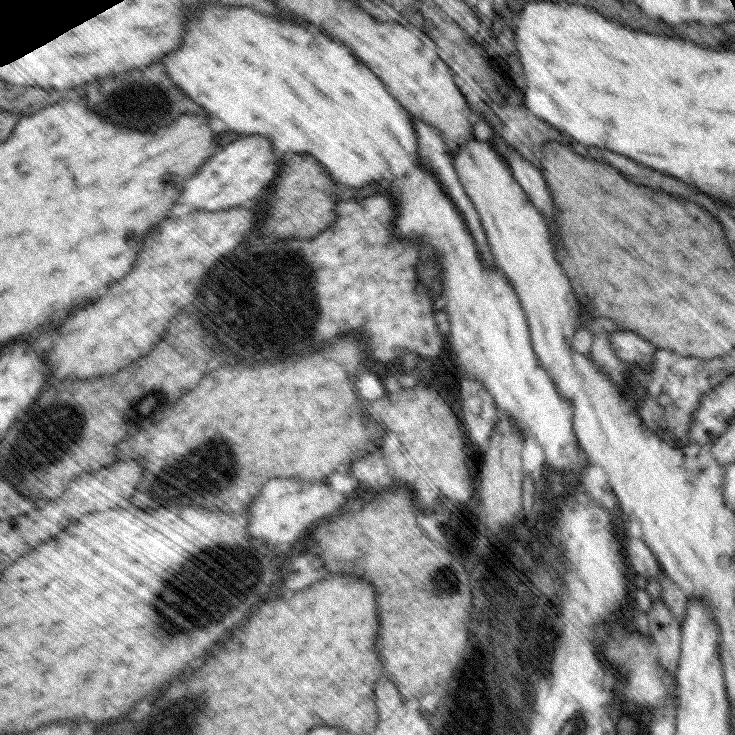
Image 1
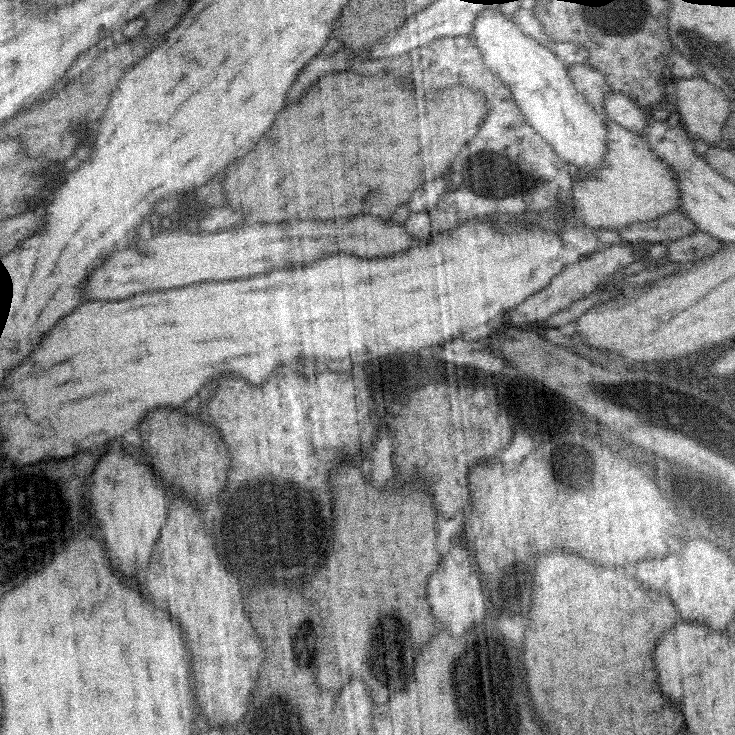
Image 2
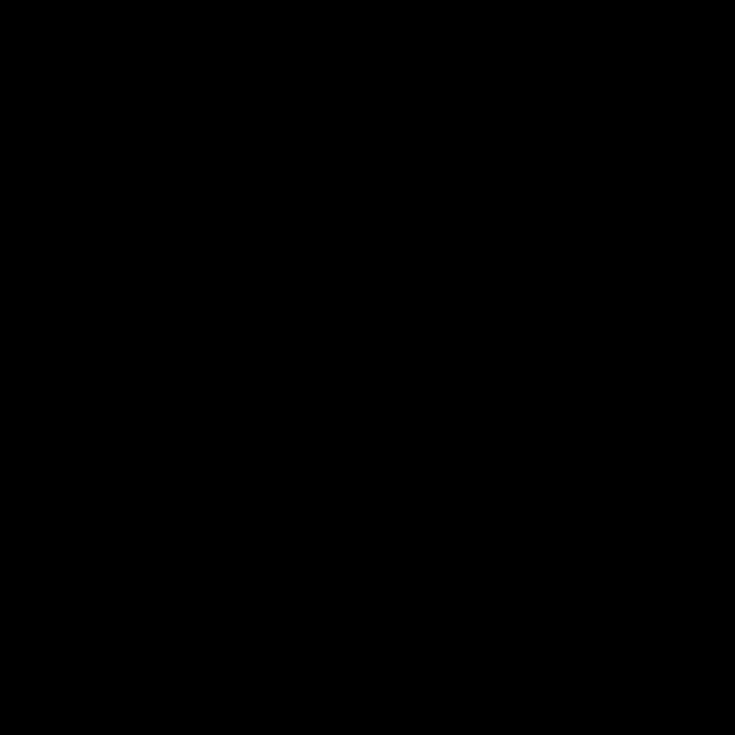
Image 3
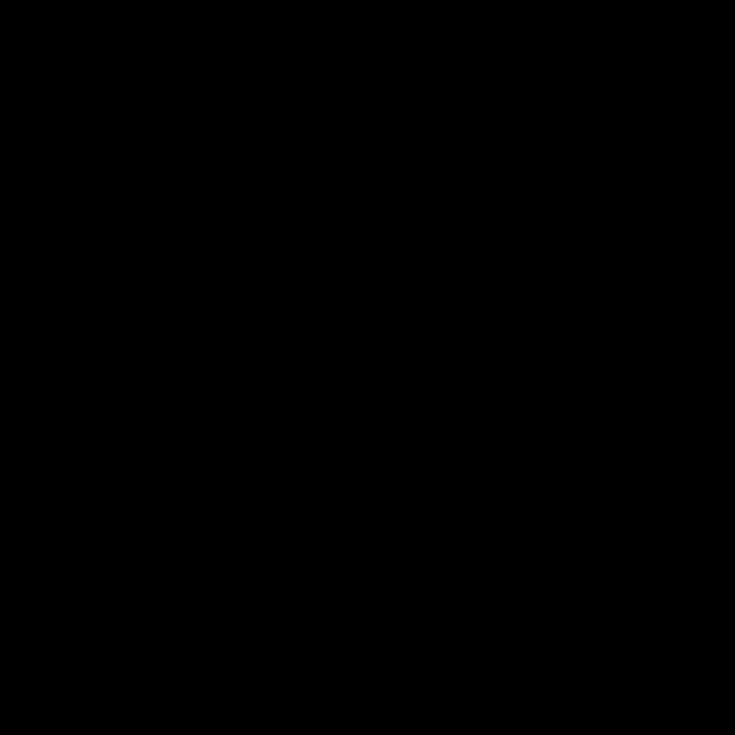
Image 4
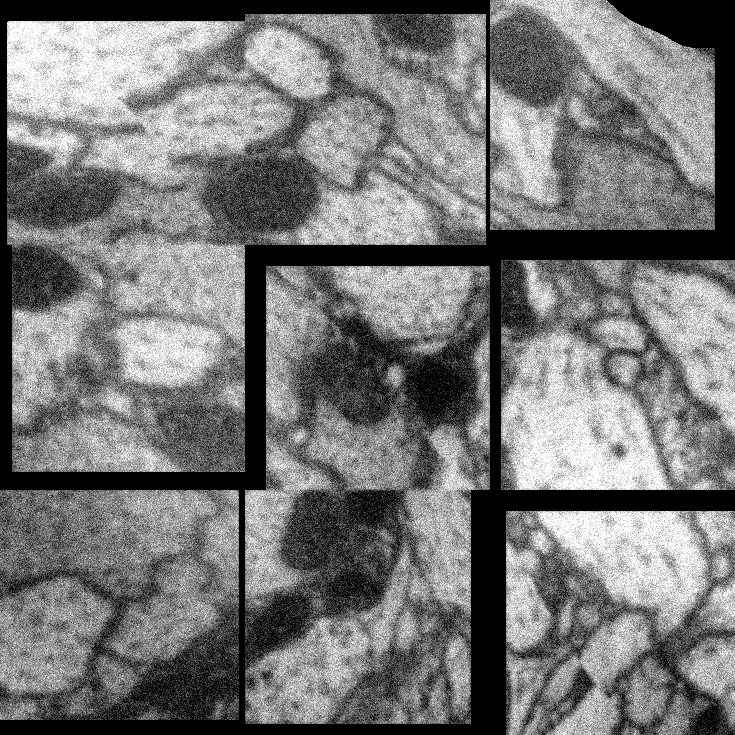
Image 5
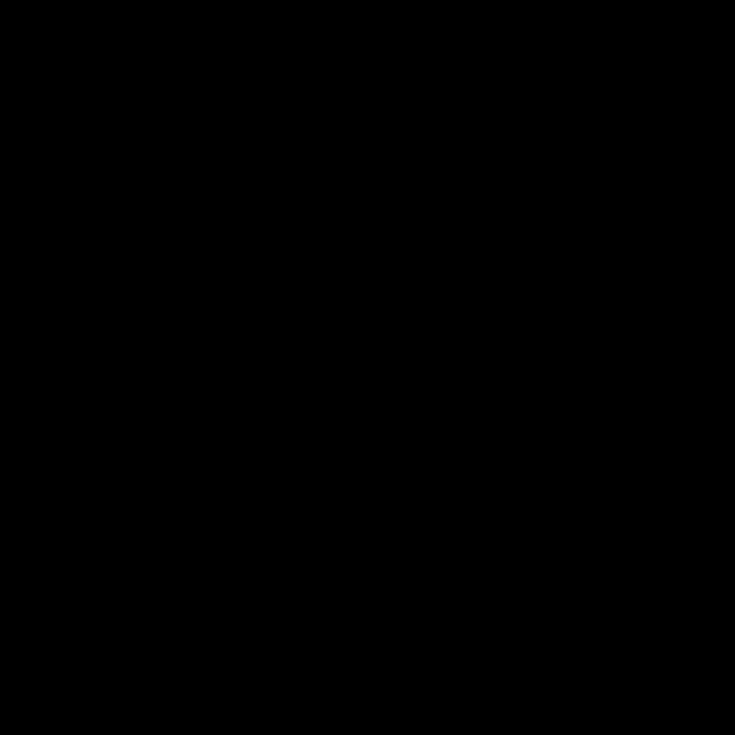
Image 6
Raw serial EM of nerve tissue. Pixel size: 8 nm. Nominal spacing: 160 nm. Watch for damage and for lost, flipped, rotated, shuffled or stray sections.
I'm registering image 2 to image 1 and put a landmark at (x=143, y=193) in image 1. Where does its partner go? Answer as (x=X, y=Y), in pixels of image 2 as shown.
(x=109, y=558)

